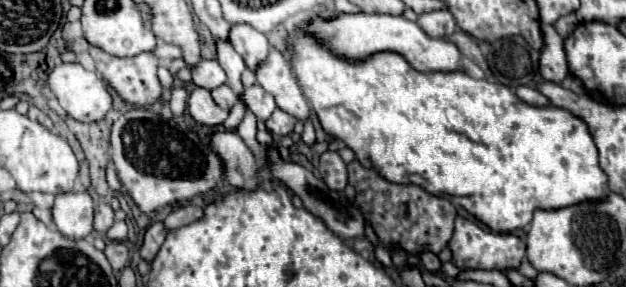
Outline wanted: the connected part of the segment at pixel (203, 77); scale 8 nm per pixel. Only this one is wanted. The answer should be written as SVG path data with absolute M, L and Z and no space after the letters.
M202 60L192 70L192 80L200 82L200 84L224 84L226 72L220 68L220 64L216 60Z

